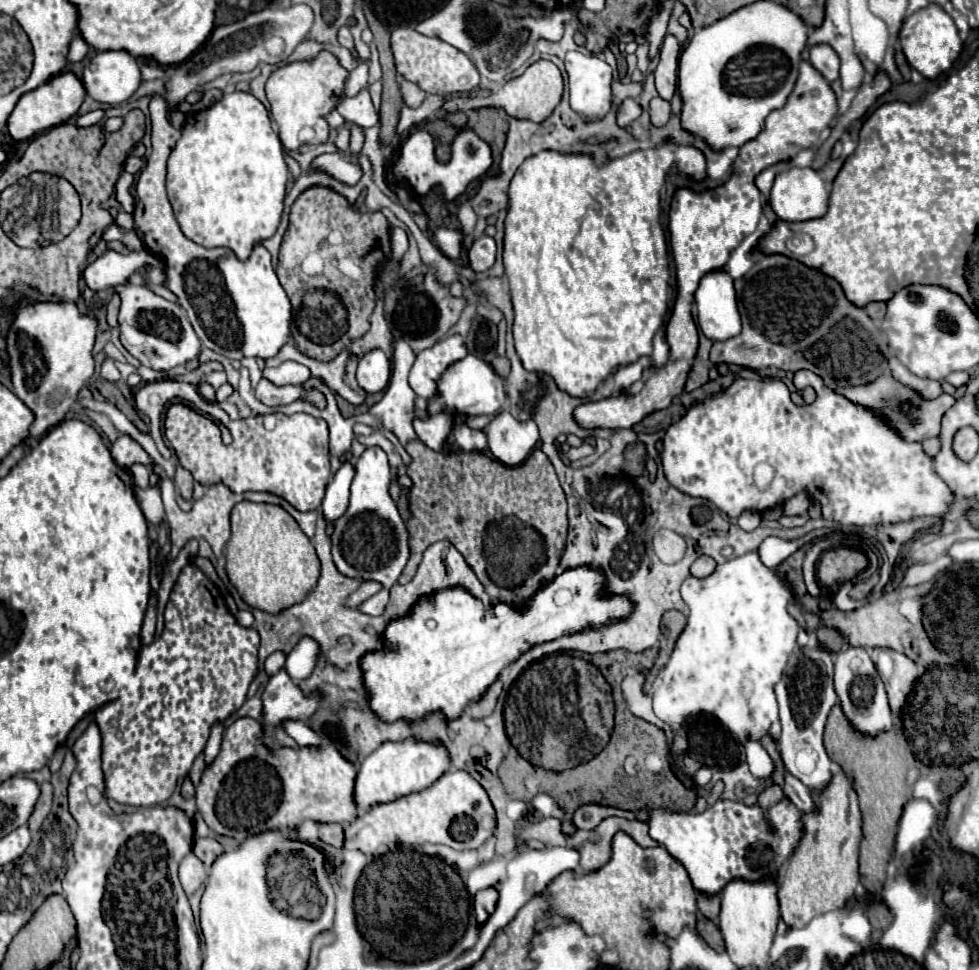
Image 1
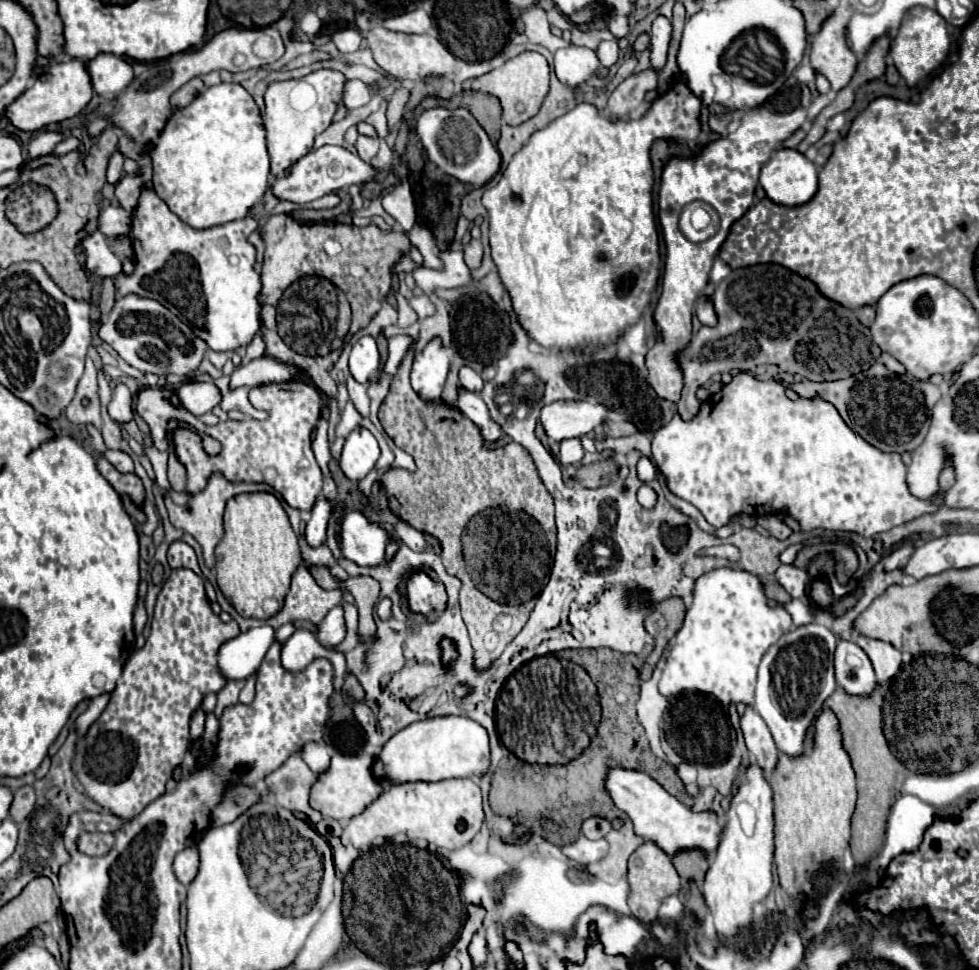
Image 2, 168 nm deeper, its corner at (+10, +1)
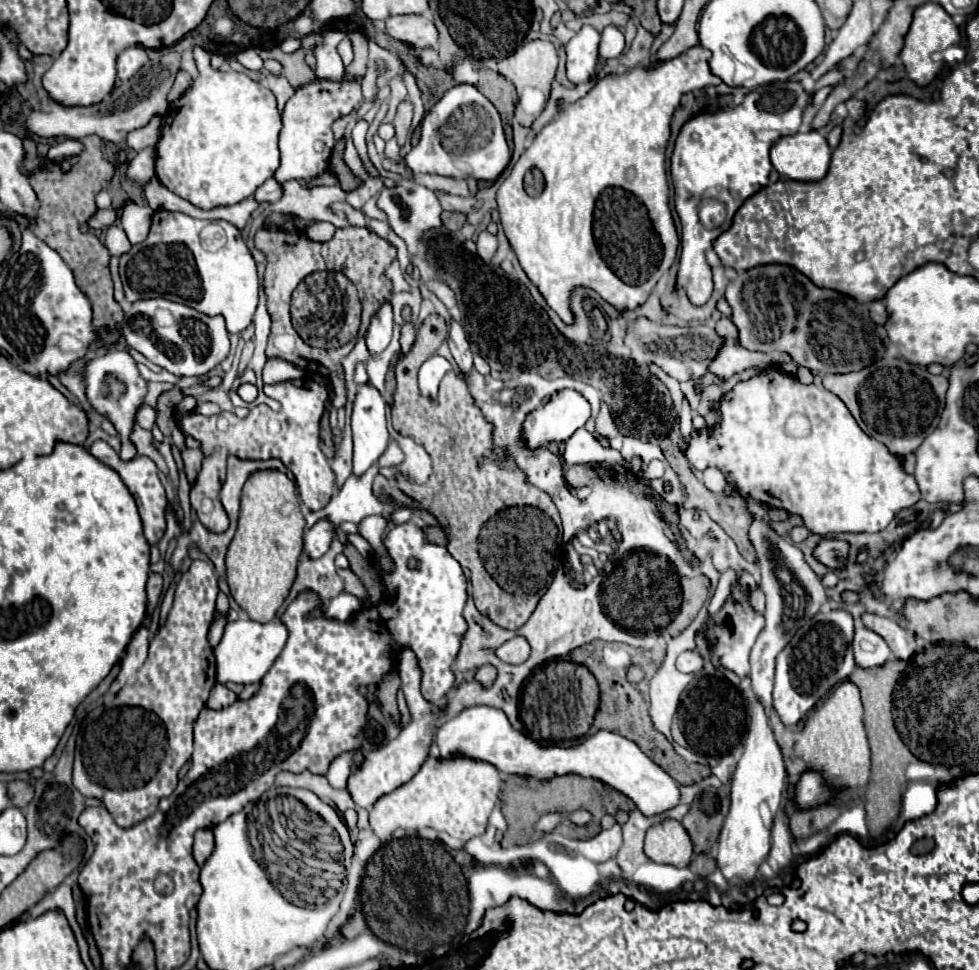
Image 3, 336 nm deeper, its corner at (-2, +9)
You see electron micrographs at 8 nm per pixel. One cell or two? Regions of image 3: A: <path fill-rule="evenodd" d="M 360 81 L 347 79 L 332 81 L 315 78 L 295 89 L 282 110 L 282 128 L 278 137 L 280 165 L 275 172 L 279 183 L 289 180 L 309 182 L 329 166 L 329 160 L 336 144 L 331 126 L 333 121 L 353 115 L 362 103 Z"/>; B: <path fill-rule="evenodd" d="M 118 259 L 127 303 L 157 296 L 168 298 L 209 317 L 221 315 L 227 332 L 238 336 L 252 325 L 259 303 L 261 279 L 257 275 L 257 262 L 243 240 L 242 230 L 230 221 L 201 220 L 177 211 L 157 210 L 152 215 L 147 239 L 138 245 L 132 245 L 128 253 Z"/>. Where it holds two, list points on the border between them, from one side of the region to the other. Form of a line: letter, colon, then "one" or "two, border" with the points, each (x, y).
A: one
B: one

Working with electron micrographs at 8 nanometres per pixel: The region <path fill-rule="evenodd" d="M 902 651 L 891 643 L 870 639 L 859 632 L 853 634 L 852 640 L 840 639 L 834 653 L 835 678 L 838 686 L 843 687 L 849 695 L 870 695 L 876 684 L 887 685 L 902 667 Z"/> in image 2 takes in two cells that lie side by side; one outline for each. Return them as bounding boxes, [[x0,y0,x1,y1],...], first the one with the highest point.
[[852,632,902,685],[834,640,878,695]]

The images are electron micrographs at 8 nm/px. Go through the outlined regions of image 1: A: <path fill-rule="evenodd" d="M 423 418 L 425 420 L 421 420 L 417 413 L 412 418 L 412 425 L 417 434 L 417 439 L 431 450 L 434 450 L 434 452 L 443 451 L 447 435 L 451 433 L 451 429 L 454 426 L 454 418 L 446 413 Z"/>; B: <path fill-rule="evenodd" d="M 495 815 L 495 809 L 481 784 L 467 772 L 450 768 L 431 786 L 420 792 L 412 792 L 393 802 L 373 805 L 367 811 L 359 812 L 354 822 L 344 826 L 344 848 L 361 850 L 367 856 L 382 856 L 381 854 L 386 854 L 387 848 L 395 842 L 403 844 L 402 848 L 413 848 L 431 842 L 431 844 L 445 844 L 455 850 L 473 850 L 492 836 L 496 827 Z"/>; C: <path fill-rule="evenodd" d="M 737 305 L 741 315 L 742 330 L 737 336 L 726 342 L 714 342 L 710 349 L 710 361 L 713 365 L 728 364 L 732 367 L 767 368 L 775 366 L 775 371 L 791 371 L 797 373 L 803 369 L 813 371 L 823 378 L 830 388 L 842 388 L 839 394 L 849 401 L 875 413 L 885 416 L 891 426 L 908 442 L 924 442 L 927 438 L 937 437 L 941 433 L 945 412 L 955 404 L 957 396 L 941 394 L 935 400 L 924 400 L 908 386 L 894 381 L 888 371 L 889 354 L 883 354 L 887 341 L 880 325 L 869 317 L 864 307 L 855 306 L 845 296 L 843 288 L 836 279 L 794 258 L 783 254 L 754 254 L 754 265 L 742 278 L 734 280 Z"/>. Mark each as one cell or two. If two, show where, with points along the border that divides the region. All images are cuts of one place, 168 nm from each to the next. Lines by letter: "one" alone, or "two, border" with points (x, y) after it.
A: one
B: one
C: two, border (886, 372), (867, 384), (854, 385), (842, 389)

